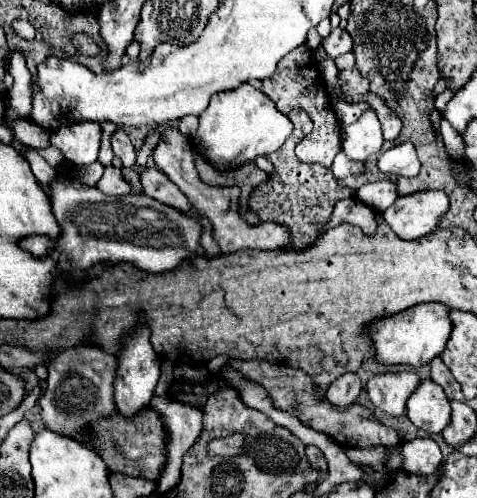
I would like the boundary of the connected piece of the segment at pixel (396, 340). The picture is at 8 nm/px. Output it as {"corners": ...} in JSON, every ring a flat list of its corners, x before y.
{"corners":[[437,302,417,304,399,314,391,314,391,318,379,318,379,322,367,326,367,336,371,338,371,344,375,348,377,364,407,364,411,368,419,368,443,352,451,336,449,308]]}

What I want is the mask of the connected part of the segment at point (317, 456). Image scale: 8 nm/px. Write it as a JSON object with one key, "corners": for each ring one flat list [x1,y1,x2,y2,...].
{"corners":[[307,446,305,454,307,454,311,466,327,466,327,460,325,460,325,456,321,454,319,448,315,448,315,446]]}

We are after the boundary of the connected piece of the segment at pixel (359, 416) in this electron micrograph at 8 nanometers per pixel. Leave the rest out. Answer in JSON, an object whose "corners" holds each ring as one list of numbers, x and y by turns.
{"corners":[[239,360,237,372,245,378,253,380,255,384,261,384,267,390,267,396,271,398,273,406,279,410,289,412,295,416,303,426,309,426,317,432,327,434,333,442,337,442,343,448,371,448,371,446,397,446,401,442,401,436,383,426,365,406,351,404,351,406,333,406,329,400,317,400,315,398,315,386,309,374,295,368,285,368,261,360]]}

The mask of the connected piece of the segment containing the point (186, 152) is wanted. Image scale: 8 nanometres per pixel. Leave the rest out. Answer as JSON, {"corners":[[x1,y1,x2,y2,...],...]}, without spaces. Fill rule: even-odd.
{"corners":[[165,128,161,142,157,144,155,152,153,152,153,160,157,164,157,168,175,184,179,186,179,190,187,196,187,200,191,202,191,210,193,214,205,216,211,226,213,226,213,238,219,244,221,254,233,254,241,248,255,248,255,250,273,250,273,248,289,248,291,246,291,238,287,234,285,226,279,226,275,222,259,222,257,226,251,226,243,220,243,216,239,214,239,188,217,188,217,186,209,186,205,184,195,168,195,156,193,156,193,146,189,142,189,138,181,136,181,132,177,128]]}

